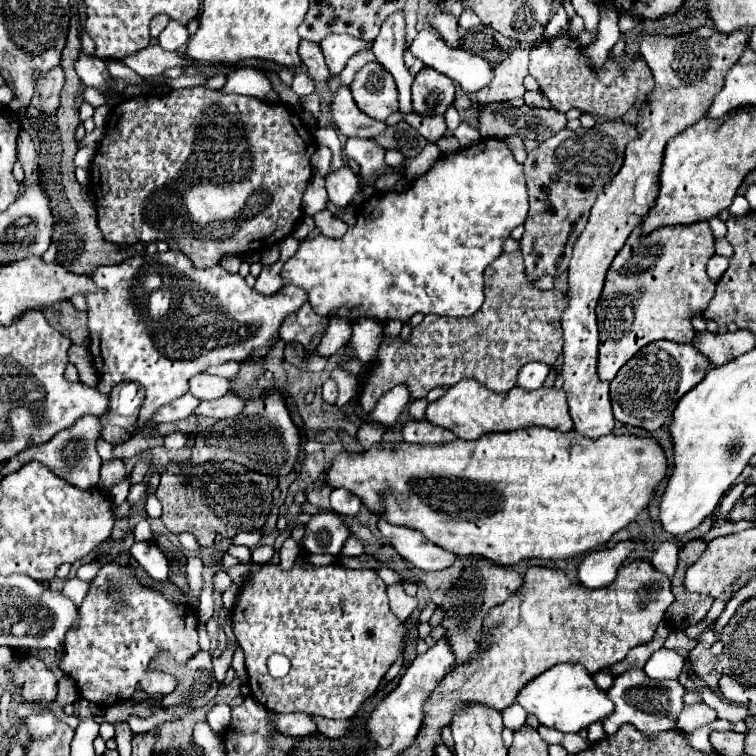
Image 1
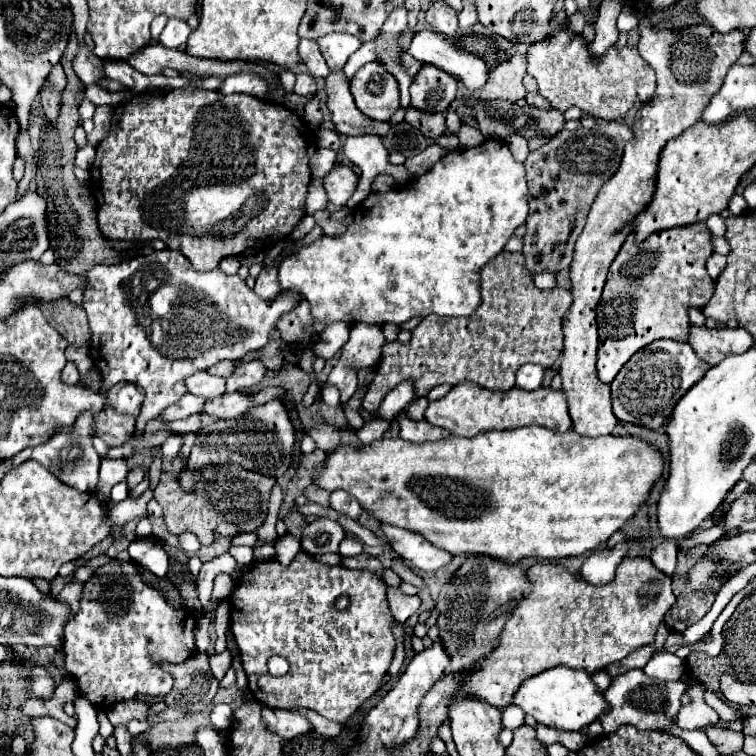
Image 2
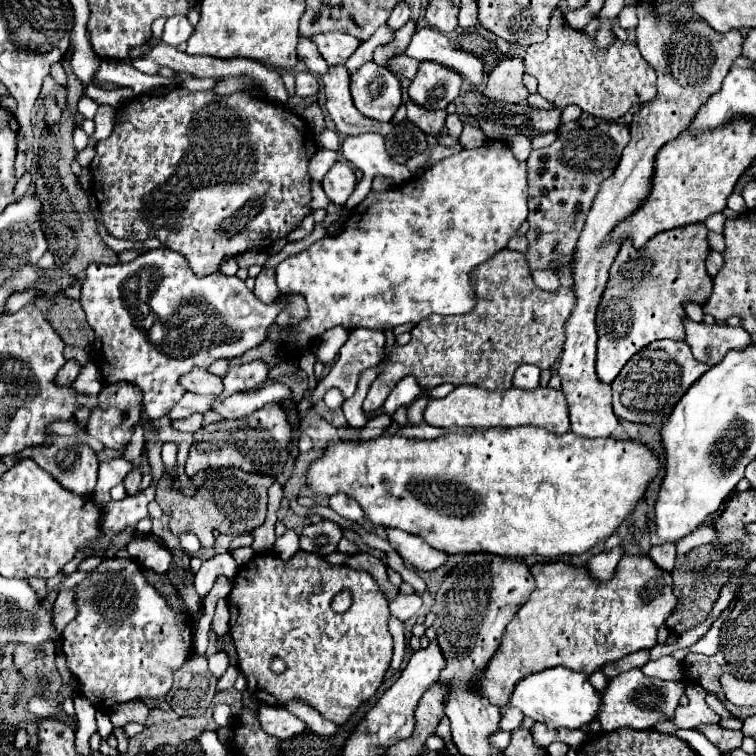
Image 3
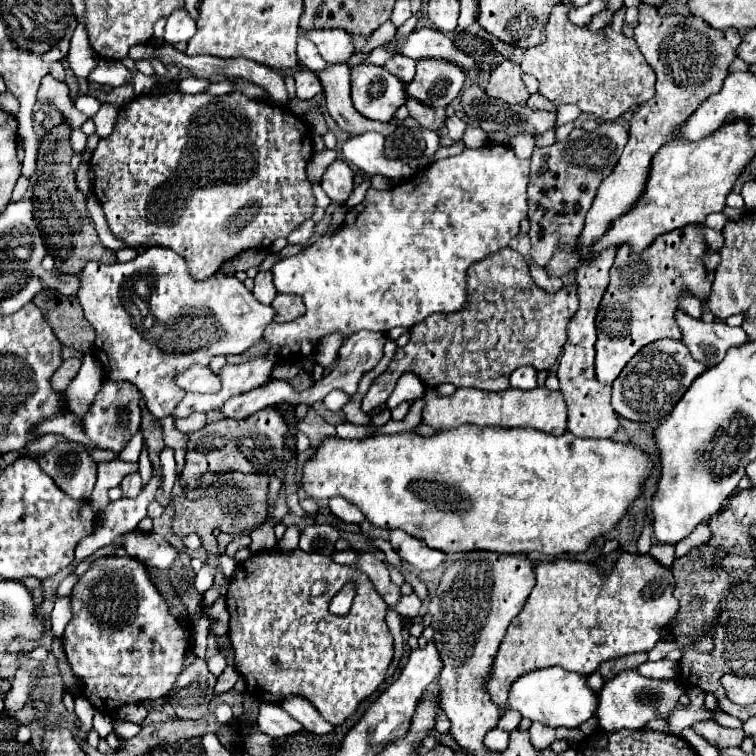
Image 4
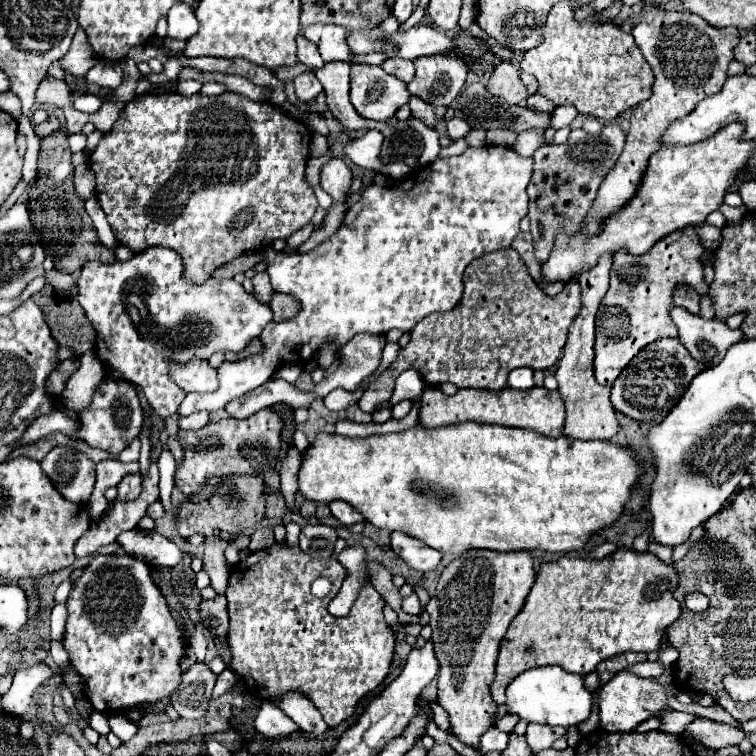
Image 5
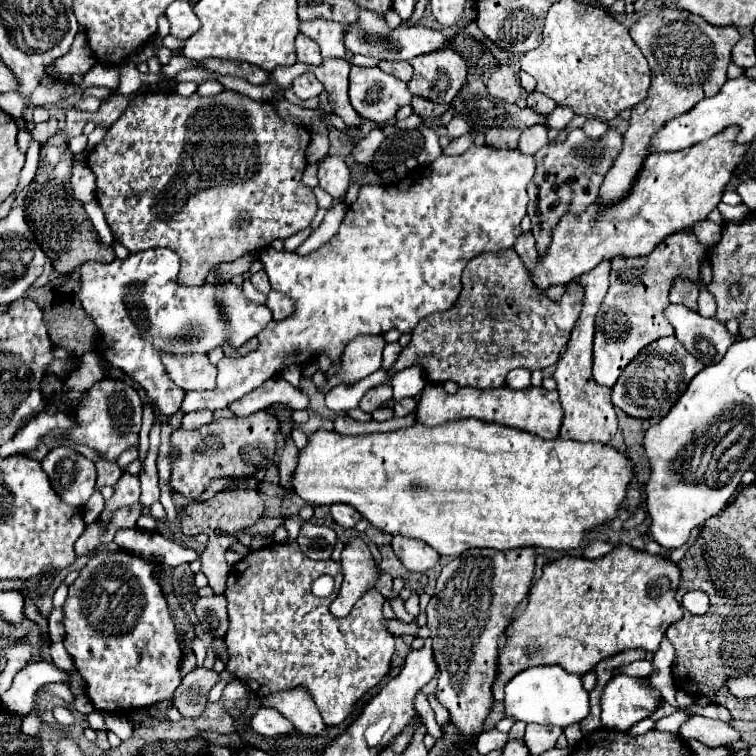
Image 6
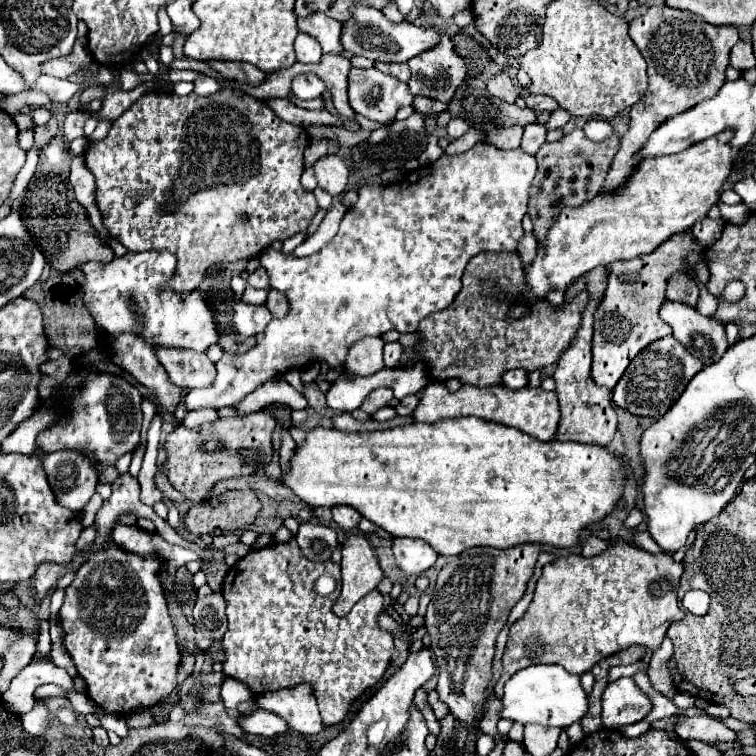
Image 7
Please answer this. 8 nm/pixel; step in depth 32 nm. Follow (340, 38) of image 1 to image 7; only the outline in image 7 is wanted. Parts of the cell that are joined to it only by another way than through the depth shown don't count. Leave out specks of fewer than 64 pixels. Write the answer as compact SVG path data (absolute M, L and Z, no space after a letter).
M308 16L308 20L298 18L300 32L312 36L322 46L322 54L342 54L342 24L336 20L328 20L328 16Z

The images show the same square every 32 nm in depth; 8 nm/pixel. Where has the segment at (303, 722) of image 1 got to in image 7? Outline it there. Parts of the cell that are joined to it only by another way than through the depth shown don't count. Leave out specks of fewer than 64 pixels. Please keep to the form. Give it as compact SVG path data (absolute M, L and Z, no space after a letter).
M258 708L254 714L250 716L244 716L238 720L240 722L240 728L244 732L250 732L250 734L260 734L260 736L274 736L274 734L282 734L286 732L290 726L280 720L278 714L270 712L270 710L264 710L264 708Z

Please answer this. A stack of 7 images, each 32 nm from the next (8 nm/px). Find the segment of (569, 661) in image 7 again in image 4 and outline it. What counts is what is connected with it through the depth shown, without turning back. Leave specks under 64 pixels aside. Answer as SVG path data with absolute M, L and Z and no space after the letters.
M620 552L620 560L614 564L608 576L602 576L590 562L554 560L542 562L534 568L536 586L528 596L520 614L510 622L506 636L492 662L486 692L490 700L500 708L506 706L510 686L524 674L548 666L562 666L578 674L592 674L606 660L616 660L632 652L650 652L660 640L660 630L676 616L678 600L672 596L674 576L670 568L660 566L650 554Z

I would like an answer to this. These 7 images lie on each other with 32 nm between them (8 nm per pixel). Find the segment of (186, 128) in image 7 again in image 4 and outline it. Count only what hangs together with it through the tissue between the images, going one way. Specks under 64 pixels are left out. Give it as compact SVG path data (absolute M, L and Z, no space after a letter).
M168 92L162 96L150 96L142 94L130 100L128 104L122 106L124 110L120 112L116 120L116 128L110 138L102 138L94 150L94 156L90 160L90 168L94 172L94 186L92 192L98 198L104 218L108 222L110 232L132 244L140 246L146 242L158 242L164 248L170 248L184 256L192 276L198 280L208 278L220 270L220 266L232 258L236 258L244 250L266 250L276 238L286 238L292 230L296 230L304 220L308 220L314 212L314 194L312 194L312 184L306 178L306 164L314 154L314 142L312 142L312 130L306 126L304 120L300 120L296 114L292 114L284 106L276 106L268 100L250 100L240 92L232 92L226 96L212 96L208 92L198 92L198 94L180 94Z

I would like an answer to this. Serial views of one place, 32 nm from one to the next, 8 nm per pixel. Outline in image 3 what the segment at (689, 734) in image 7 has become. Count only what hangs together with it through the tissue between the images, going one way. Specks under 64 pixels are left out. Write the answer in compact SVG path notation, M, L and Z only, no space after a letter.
M704 724L698 728L722 754L728 754L728 750L742 746L742 732L740 730L726 730L718 724Z

